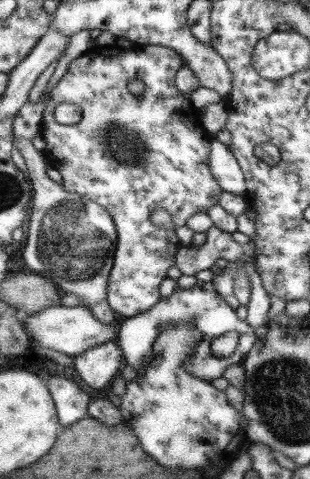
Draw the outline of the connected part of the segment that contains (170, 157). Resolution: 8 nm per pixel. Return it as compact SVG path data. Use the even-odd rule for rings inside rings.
M115 44L105 47L90 47L81 55L71 60L65 73L57 82L56 86L50 91L49 99L43 108L43 119L41 120L41 131L39 132L42 140L45 142L42 155L48 166L55 168L60 173L62 189L68 191L68 193L75 193L80 197L84 197L91 204L102 208L105 213L112 218L116 232L116 248L113 255L113 266L109 272L109 279L107 280L107 297L105 300L108 306L118 314L119 319L132 318L135 314L140 314L152 308L154 304L161 299L158 295L158 286L160 286L160 282L167 277L166 272L168 272L168 268L175 265L176 251L179 249L179 242L178 239L176 239L174 229L184 226L190 216L200 212L205 213L208 207L218 205L218 197L222 195L220 186L218 186L218 183L212 178L212 173L208 168L209 146L213 136L201 127L198 110L191 105L185 95L183 95L175 85L175 74L182 66L183 60L174 50L166 48L165 46L137 45L135 48L135 46L132 45L132 49L128 50L122 50L120 47L115 46ZM130 80L140 80L140 82L142 82L144 89L140 95L132 95L128 89L126 89L126 84L128 84ZM60 102L78 105L81 108L81 119L72 125L56 123L52 114L54 106L60 104ZM157 209L163 209L170 214L170 220L173 223L172 229L164 230L162 228L156 228L150 223L150 213Z

